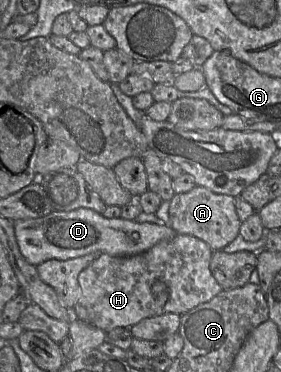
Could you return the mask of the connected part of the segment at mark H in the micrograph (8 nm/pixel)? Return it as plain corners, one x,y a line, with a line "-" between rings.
176,234
149,250
131,256
112,256
100,253
78,276
81,296
73,308
73,318
87,322
106,332
116,327
130,328
145,318
174,313
182,315
196,306
210,301
223,288
210,271
213,250
202,240

